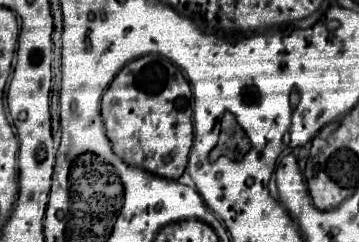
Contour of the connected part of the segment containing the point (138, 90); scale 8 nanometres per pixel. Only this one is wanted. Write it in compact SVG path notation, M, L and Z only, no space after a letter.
M144 55L124 65L102 97L102 119L114 153L132 167L164 179L180 179L192 147L190 101L192 91L186 77L168 59Z

